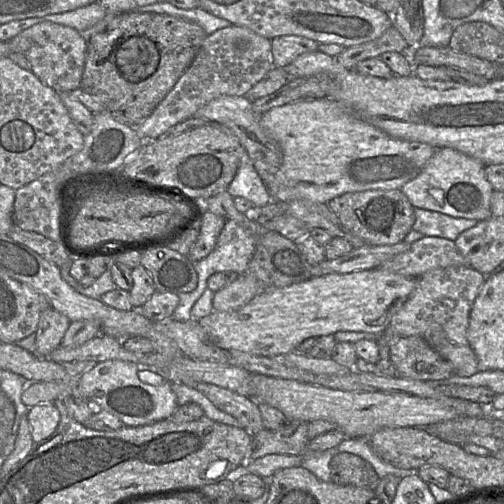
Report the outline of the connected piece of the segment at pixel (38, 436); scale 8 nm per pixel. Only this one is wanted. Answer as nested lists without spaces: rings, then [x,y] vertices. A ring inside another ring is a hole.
[[[42,403],[29,408],[27,417],[36,446],[46,442],[60,422],[60,412],[54,403]]]

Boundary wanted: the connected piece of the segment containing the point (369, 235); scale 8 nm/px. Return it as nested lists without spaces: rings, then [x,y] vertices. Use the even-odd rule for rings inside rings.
[[[374,189],[348,192],[326,203],[339,218],[341,224],[352,234],[373,246],[397,244],[412,230],[415,221],[414,206],[401,189]]]

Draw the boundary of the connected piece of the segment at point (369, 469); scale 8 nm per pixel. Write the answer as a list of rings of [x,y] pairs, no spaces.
[[[338,452],[330,461],[331,481],[341,486],[356,486],[375,490],[380,478],[370,463],[361,457]]]

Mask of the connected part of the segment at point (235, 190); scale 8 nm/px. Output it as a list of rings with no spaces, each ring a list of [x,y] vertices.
[[[247,154],[245,162],[239,165],[234,179],[227,187],[227,191],[233,198],[246,198],[256,208],[261,208],[273,200],[254,166],[247,160]]]

